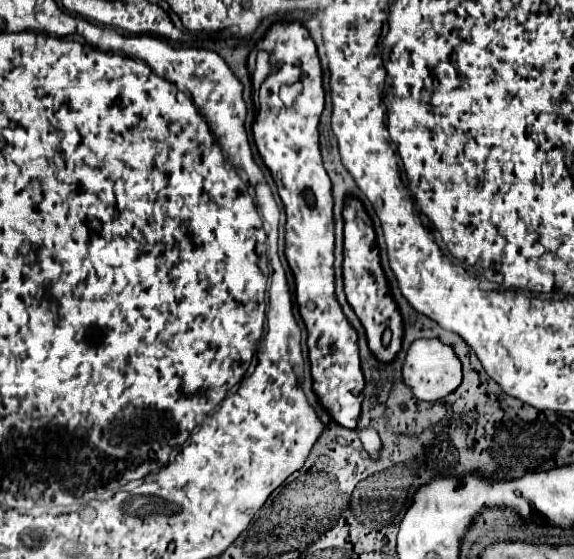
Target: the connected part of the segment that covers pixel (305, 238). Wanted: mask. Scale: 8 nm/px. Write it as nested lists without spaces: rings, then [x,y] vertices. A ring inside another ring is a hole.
[[[277,22],[273,24],[267,34],[257,42],[255,50],[267,50],[271,54],[271,72],[263,80],[259,90],[259,112],[253,122],[253,136],[257,150],[269,168],[279,196],[285,206],[287,224],[285,224],[285,258],[295,274],[295,298],[299,304],[299,314],[307,328],[307,346],[309,346],[309,360],[311,360],[311,374],[313,374],[313,390],[319,396],[319,402],[327,408],[335,422],[345,428],[355,428],[357,418],[361,414],[363,402],[363,374],[359,366],[359,346],[357,346],[357,332],[341,312],[341,306],[335,296],[335,280],[333,280],[333,196],[331,196],[331,182],[321,164],[319,152],[319,116],[323,112],[323,74],[321,62],[317,56],[317,46],[309,36],[307,28],[301,22]],[[301,82],[303,92],[295,98],[293,106],[287,108],[279,98],[279,86]]]

